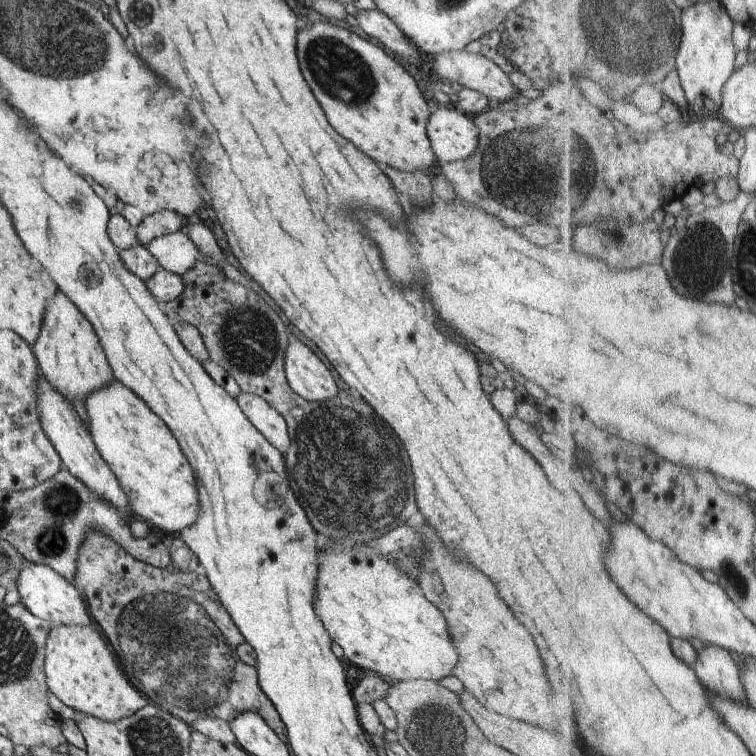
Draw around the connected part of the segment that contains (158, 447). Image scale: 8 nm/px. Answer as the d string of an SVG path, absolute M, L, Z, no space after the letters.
M118 380L90 392L85 406L92 442L126 492L134 517L171 536L192 524L200 508L198 484L178 439L164 420Z

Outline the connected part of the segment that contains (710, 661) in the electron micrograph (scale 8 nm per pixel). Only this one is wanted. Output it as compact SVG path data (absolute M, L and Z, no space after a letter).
M708 643L699 652L695 669L698 676L714 692L730 696L738 702L749 702L748 690L742 680L743 668L731 650Z

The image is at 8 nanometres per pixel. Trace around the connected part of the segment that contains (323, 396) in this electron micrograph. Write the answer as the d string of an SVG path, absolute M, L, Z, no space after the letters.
M295 335L290 336L286 348L285 375L290 388L298 396L316 404L338 394L330 368Z

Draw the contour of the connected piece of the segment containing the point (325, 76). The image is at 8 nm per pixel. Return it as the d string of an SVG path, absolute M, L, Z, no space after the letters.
M308 20L306 26L298 31L297 38L298 58L303 77L312 88L320 106L324 108L328 121L338 133L376 163L382 162L388 167L398 168L404 172L414 170L433 172L439 167L430 140L426 136L426 122L431 114L428 104L414 77L394 57L386 54L382 47L374 45L368 38L366 40L350 29L331 24L330 20L329 22Z

